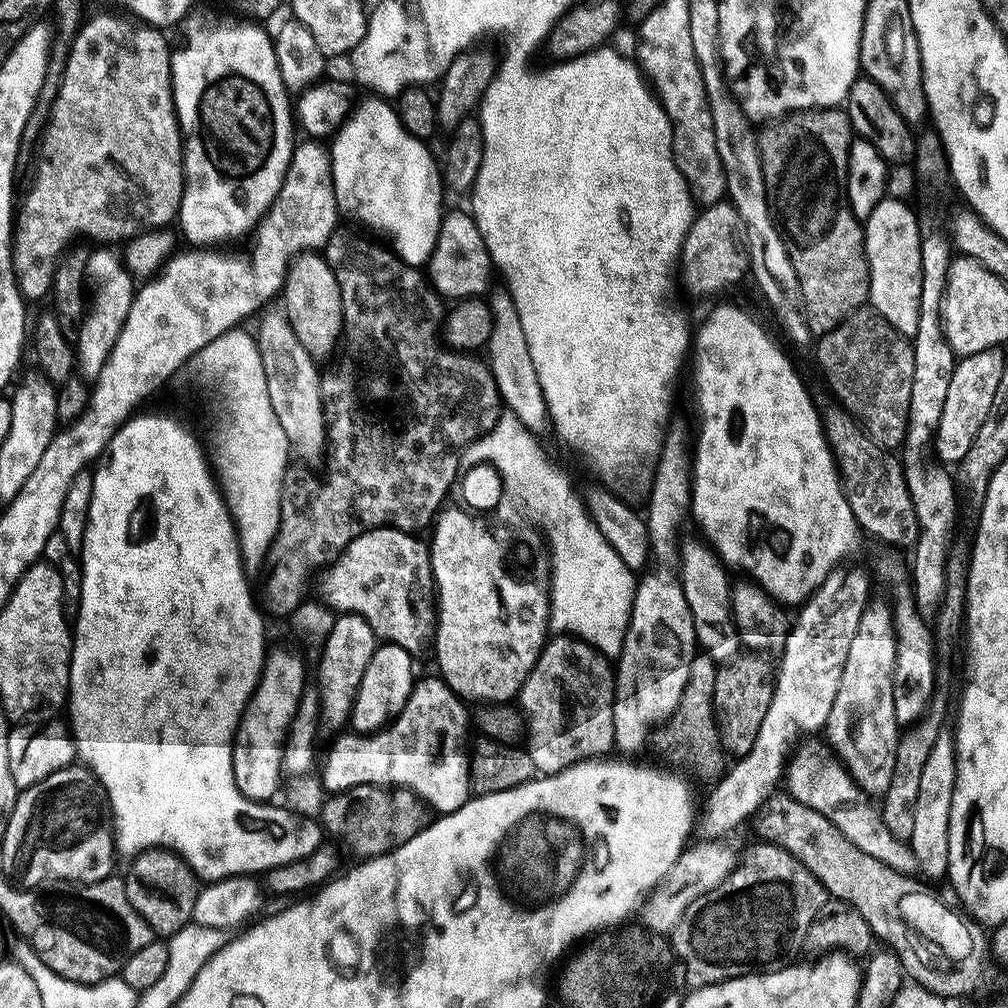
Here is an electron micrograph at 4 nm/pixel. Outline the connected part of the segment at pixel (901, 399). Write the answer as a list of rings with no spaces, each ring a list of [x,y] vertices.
[[[871,307],[857,308],[834,330],[815,341],[816,358],[828,378],[832,392],[837,396],[839,407],[856,419],[856,423],[871,436],[874,443],[882,448],[896,450],[908,439],[908,419],[910,418],[910,386],[914,382],[914,350],[909,337],[899,335],[896,329]]]

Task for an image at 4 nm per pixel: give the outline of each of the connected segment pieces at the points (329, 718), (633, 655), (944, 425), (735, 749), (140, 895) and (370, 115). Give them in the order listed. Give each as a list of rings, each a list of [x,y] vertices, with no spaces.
[[[340,614],[333,619],[330,634],[319,649],[320,669],[316,672],[320,678],[320,723],[325,729],[340,728],[351,721],[362,674],[366,674],[366,666],[370,666],[377,647],[378,637],[361,616]]]
[[[645,571],[639,577],[636,596],[632,600],[632,617],[628,619],[628,629],[624,635],[624,645],[614,668],[616,682],[616,701],[612,703],[614,710],[614,734],[617,741],[628,748],[640,748],[649,739],[650,733],[657,726],[671,719],[679,706],[683,691],[686,690],[690,678],[691,662],[698,655],[694,618],[690,614],[690,606],[686,602],[686,594],[682,590],[679,579],[672,576],[671,571]]]
[[[999,347],[987,348],[973,356],[963,357],[957,363],[954,374],[950,378],[950,390],[946,390],[946,406],[934,433],[936,456],[941,465],[959,465],[966,458],[966,450],[970,450],[970,442],[976,440],[978,430],[982,430],[982,422],[990,414],[994,406],[994,394],[1006,369],[1004,356]]]
[[[745,651],[717,667],[714,678],[713,708],[720,744],[729,757],[745,756],[758,742],[758,730],[762,730],[762,718],[770,710],[772,696],[776,692],[774,664],[754,653]]]
[[[159,846],[136,853],[131,864],[128,876],[123,877],[126,898],[130,898],[130,906],[134,906],[134,910],[146,918],[153,933],[160,938],[169,938],[186,927],[192,920],[198,891],[198,877],[192,867],[179,853]]]
[[[371,99],[362,101],[352,117],[350,112],[330,140],[336,207],[376,232],[388,232],[396,255],[408,264],[424,266],[440,233],[440,204],[445,203],[442,176],[428,153],[429,145],[405,132],[397,109],[387,99]]]

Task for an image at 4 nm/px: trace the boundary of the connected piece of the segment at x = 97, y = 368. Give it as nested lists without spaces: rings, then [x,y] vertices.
[[[100,246],[97,252],[93,251],[88,258],[88,267],[86,269],[87,275],[96,284],[100,284],[96,288],[96,293],[91,293],[90,303],[86,308],[86,315],[84,321],[80,324],[80,336],[74,342],[74,347],[76,349],[76,362],[78,365],[78,372],[85,381],[92,382],[97,379],[102,370],[102,366],[108,361],[108,355],[112,352],[112,347],[114,342],[118,342],[118,334],[124,329],[124,323],[126,318],[130,314],[130,310],[134,306],[134,284],[132,288],[132,283],[134,283],[134,277],[131,272],[128,271],[125,261],[120,260],[112,252],[107,252],[107,247]]]

